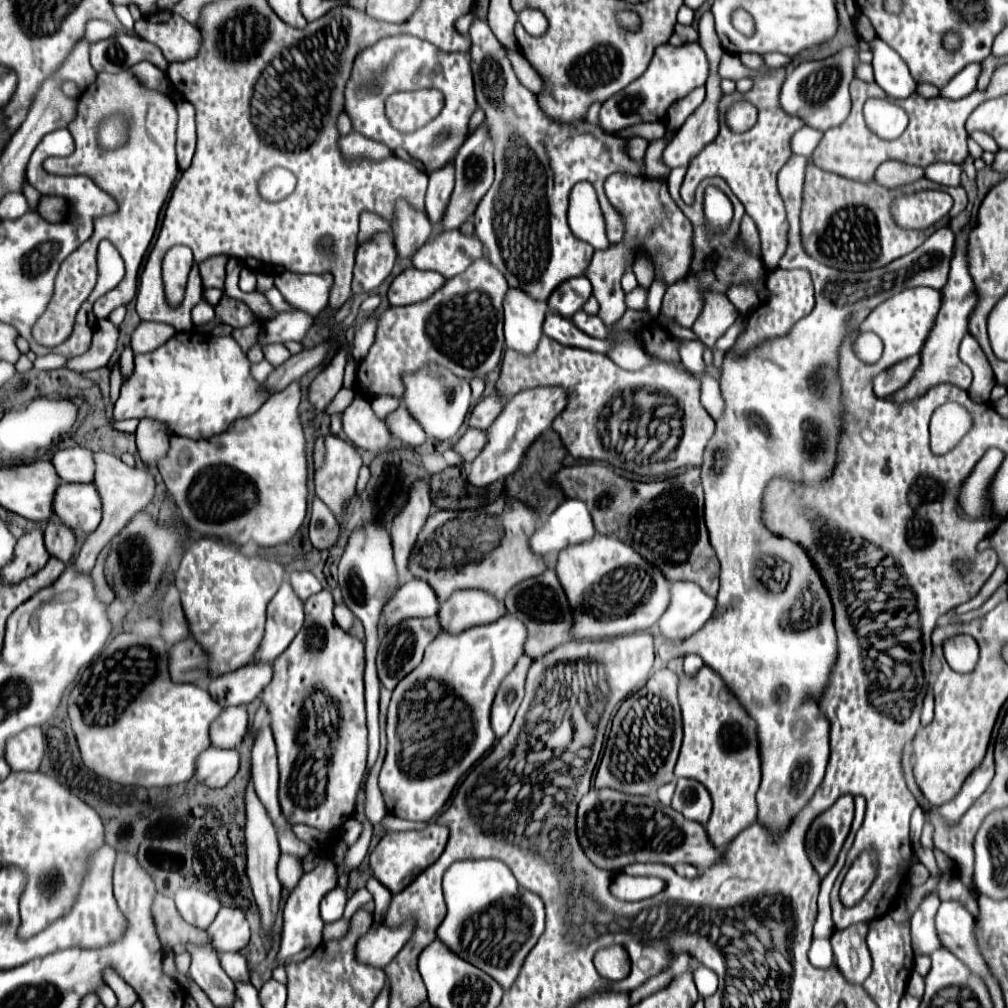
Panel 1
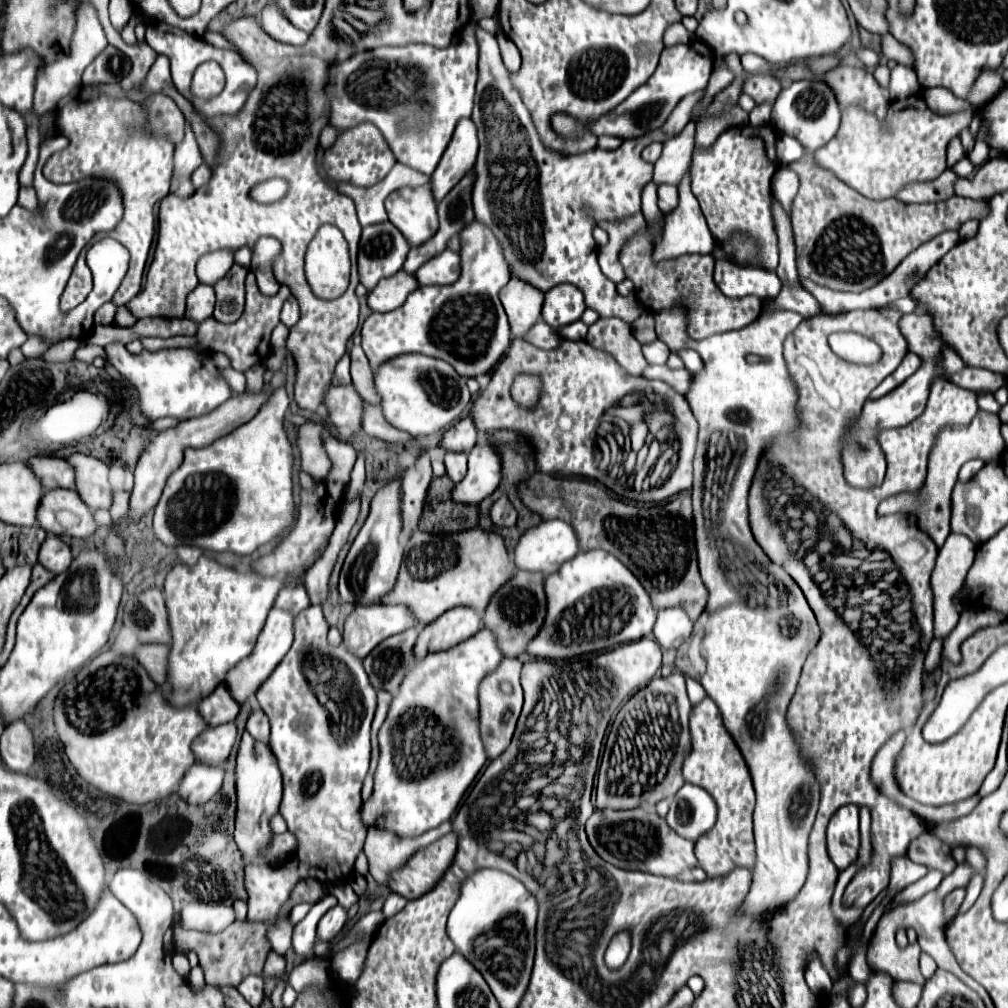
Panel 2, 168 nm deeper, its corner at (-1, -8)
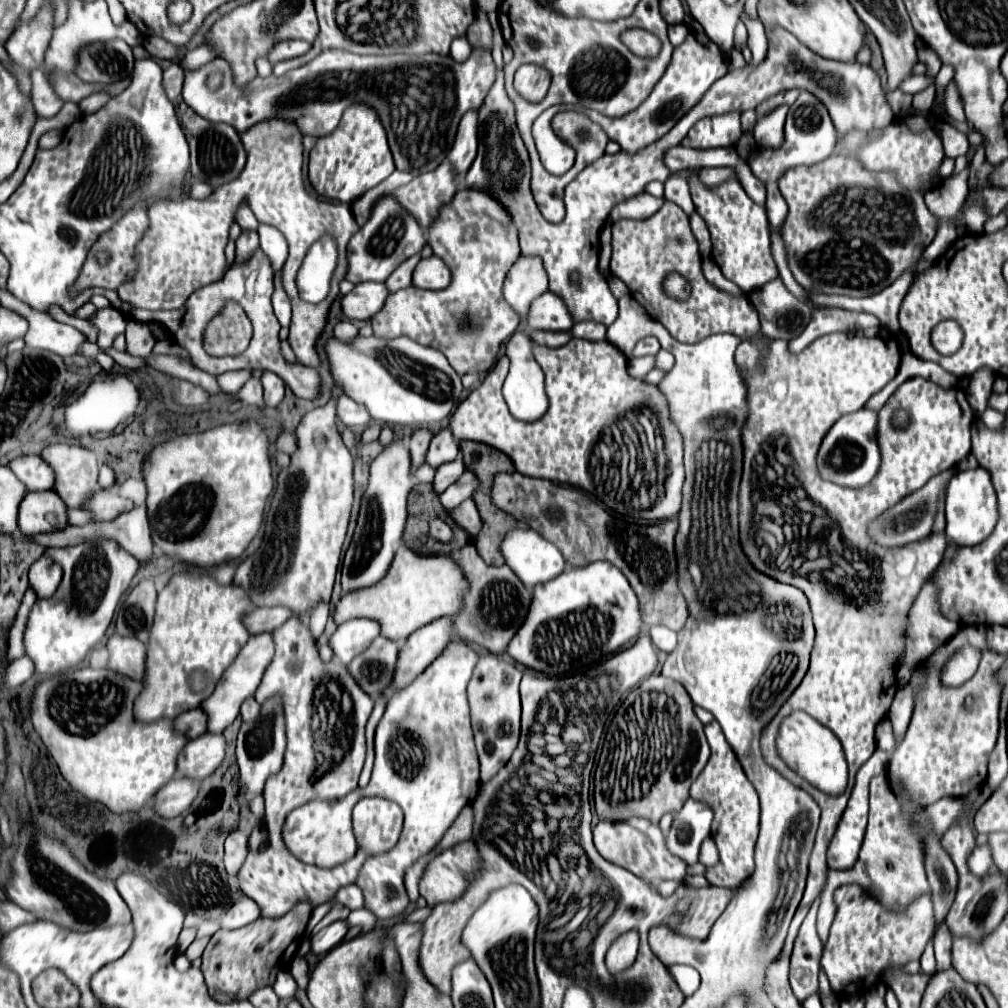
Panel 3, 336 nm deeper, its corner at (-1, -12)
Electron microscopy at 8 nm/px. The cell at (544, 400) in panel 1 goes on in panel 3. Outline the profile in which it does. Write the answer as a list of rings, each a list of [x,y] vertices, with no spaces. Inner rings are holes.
[[[466,470],[466,472],[458,478],[458,482],[450,484],[448,490],[440,494],[440,502],[442,502],[442,506],[446,506],[446,510],[452,510],[452,508],[460,506],[466,498],[472,498],[472,494],[474,494],[476,488],[478,488],[476,476],[474,476],[470,470]]]

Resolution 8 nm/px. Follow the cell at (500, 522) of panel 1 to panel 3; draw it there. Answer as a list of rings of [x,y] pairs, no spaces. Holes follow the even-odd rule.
[[[404,544],[394,554],[394,562],[390,564],[390,570],[386,572],[386,578],[382,582],[376,582],[374,586],[368,586],[366,590],[356,590],[350,594],[342,594],[336,608],[334,608],[334,622],[342,624],[354,618],[370,618],[380,622],[380,634],[384,638],[392,638],[392,642],[404,642],[414,630],[430,624],[432,620],[438,620],[442,616],[454,616],[462,606],[462,592],[466,590],[466,580],[462,578],[462,572],[458,564],[450,556],[418,556],[412,550],[408,550]]]

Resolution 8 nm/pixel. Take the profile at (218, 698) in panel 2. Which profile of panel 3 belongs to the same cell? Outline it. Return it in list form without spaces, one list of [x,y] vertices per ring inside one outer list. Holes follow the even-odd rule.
[[[200,708],[188,710],[174,720],[174,730],[178,730],[178,734],[186,734],[188,740],[194,740],[206,732],[206,714]]]

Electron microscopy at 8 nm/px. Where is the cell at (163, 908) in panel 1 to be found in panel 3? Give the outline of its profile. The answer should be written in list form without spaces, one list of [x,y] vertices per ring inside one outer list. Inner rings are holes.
[[[300,902],[280,920],[258,918],[256,922],[238,930],[218,930],[202,954],[202,974],[206,978],[210,996],[214,996],[216,1002],[236,1002],[236,1000],[248,1000],[252,990],[258,990],[262,986],[272,986],[276,982],[276,974],[284,970],[284,954],[286,954],[286,968],[294,958],[300,946],[300,938],[306,930],[310,912],[312,912],[310,904]],[[268,962],[270,962],[270,982],[268,982]],[[252,964],[254,964],[254,974],[252,974]]]

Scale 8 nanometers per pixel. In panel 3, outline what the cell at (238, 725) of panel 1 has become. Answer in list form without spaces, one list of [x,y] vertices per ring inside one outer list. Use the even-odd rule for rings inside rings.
[[[202,734],[196,740],[190,740],[180,758],[178,758],[178,774],[194,778],[196,782],[208,778],[224,760],[224,736],[222,734]]]

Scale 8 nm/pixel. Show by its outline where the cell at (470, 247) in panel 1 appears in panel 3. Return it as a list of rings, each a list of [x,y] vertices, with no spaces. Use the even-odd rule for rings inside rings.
[[[438,256],[422,258],[418,262],[418,266],[414,268],[412,284],[416,288],[424,288],[424,290],[446,288],[450,284],[450,270]]]

